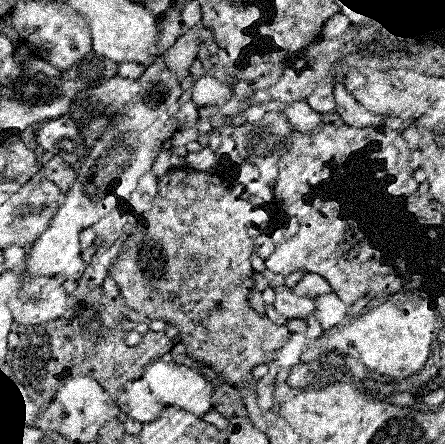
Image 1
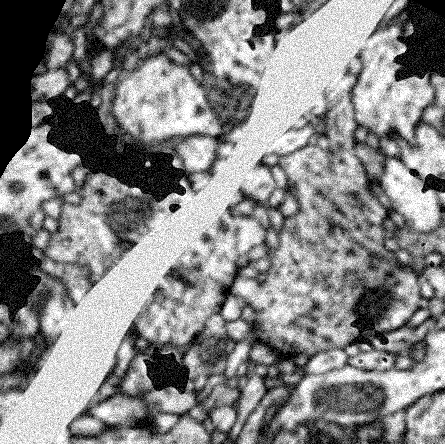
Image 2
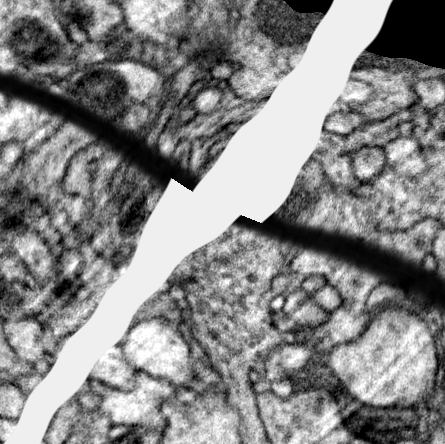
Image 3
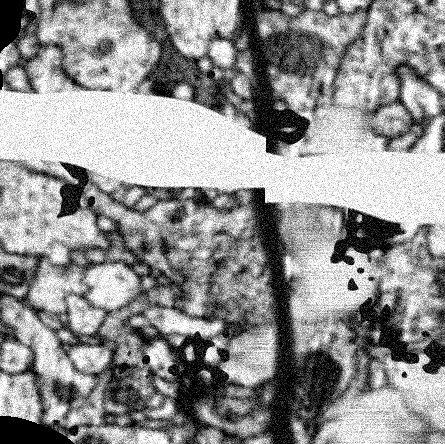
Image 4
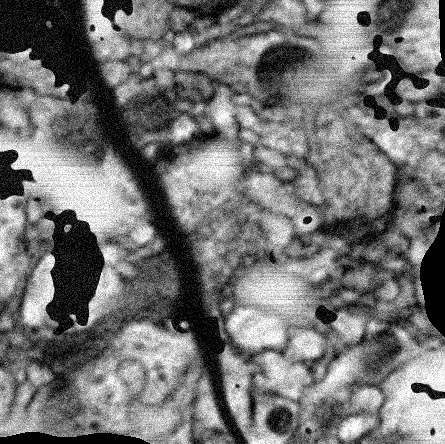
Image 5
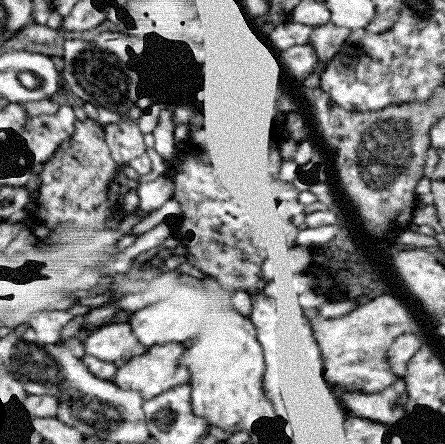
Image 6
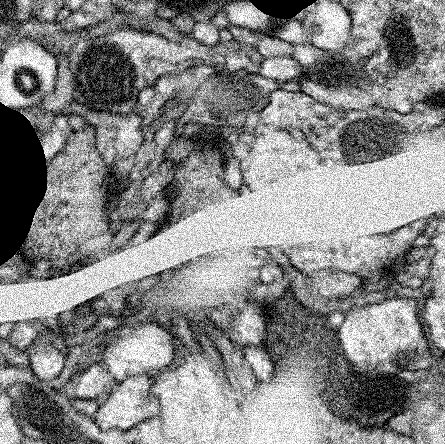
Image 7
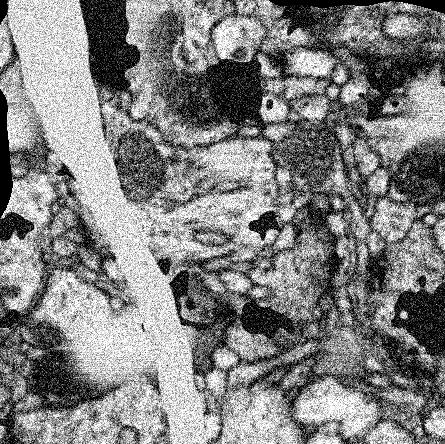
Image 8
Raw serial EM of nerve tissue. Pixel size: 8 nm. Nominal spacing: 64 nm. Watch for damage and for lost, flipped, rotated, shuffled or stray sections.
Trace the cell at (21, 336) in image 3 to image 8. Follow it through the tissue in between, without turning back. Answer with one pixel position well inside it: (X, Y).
(442, 422)

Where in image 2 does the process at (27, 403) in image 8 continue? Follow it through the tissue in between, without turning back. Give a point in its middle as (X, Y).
(160, 17)

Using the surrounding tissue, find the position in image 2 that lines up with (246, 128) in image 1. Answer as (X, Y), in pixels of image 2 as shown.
(214, 370)

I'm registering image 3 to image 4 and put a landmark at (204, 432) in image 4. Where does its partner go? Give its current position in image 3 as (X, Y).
(7, 181)

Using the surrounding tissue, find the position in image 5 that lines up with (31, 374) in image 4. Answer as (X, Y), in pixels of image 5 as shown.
(379, 381)

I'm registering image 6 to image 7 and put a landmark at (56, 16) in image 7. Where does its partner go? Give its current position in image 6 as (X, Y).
(46, 20)

